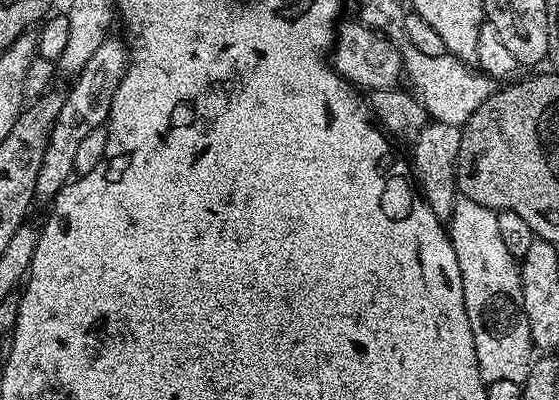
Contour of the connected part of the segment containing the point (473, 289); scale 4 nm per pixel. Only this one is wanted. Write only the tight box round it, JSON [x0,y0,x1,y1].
[449,196,533,384]

